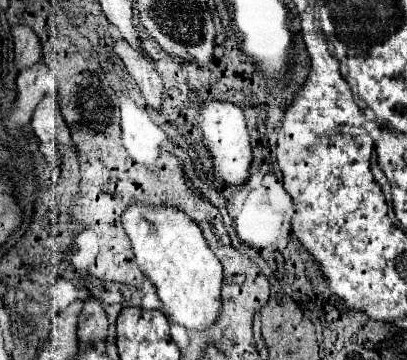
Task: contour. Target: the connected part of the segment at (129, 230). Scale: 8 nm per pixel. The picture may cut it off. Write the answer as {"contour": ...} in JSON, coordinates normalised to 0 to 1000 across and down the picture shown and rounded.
{"contour":[[[322,564],[297,597],[302,636],[322,664],[342,747],[386,803],[415,881],[455,914],[504,914],[538,869],[548,742],[509,686],[489,625],[420,569]]]}

